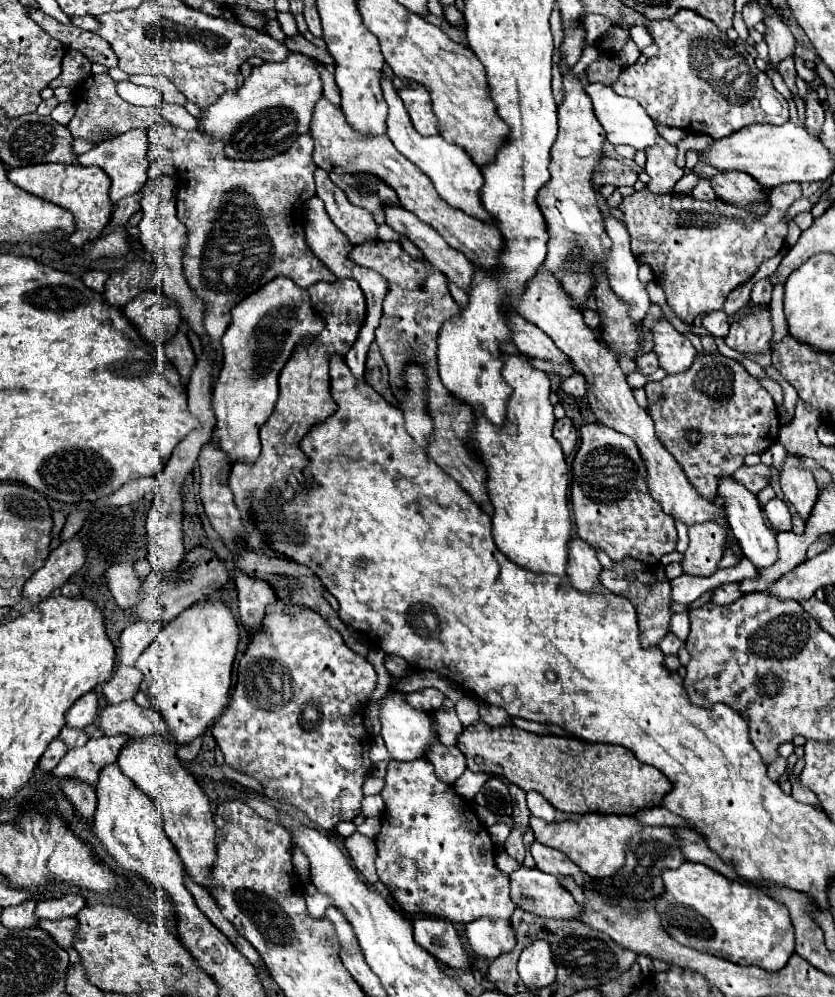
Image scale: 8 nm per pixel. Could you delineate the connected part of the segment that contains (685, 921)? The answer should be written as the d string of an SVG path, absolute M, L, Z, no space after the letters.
M684 862L676 870L664 870L664 894L656 898L656 912L664 930L680 944L764 970L780 970L794 954L794 926L788 908L748 884L728 880L720 872Z

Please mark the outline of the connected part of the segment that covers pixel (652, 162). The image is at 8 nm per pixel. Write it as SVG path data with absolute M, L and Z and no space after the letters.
M656 136L656 146L646 150L646 168L652 182L648 188L656 194L668 194L674 190L674 184L684 174L682 168L676 166L676 144L666 142L662 136Z

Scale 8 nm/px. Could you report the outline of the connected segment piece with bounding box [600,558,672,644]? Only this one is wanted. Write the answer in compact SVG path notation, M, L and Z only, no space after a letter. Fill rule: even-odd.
M624 558L624 562L614 562L612 570L602 570L600 572L600 582L628 598L636 606L636 616L638 616L638 628L640 628L640 642L642 644L658 644L666 634L668 634L668 622L670 622L670 581L656 581L656 572L664 572L664 566L648 568L642 562L636 562L632 558ZM638 572L638 574L636 574Z

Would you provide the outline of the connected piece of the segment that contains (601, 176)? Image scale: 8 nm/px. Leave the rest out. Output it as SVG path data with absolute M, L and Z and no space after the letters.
M602 156L598 166L594 168L594 176L592 176L592 184L604 186L604 184L612 184L612 186L634 186L634 182L638 180L638 174L624 166L620 160L612 160Z

